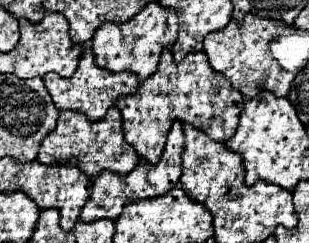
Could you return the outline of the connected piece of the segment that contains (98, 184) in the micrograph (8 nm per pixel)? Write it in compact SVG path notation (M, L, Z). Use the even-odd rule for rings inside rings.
M175 121L169 137L167 137L167 145L163 149L163 155L159 159L157 165L151 163L139 163L131 173L127 175L119 175L119 173L111 173L111 171L101 171L95 179L93 179L93 191L85 203L85 207L81 209L81 219L83 221L97 221L97 219L117 219L123 205L127 201L135 201L135 199L147 199L147 197L155 197L161 193L167 193L167 189L175 187L179 183L181 177L181 153L183 153L183 129L181 129L181 121Z

